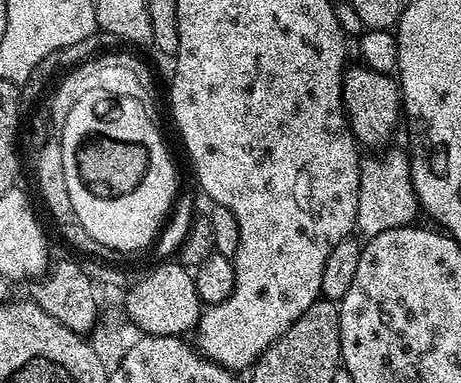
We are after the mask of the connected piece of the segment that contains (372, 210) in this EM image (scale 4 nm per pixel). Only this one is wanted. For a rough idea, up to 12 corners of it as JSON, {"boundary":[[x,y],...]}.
{"boundary":[[406,150],[361,157],[355,229],[365,239],[414,224]]}

